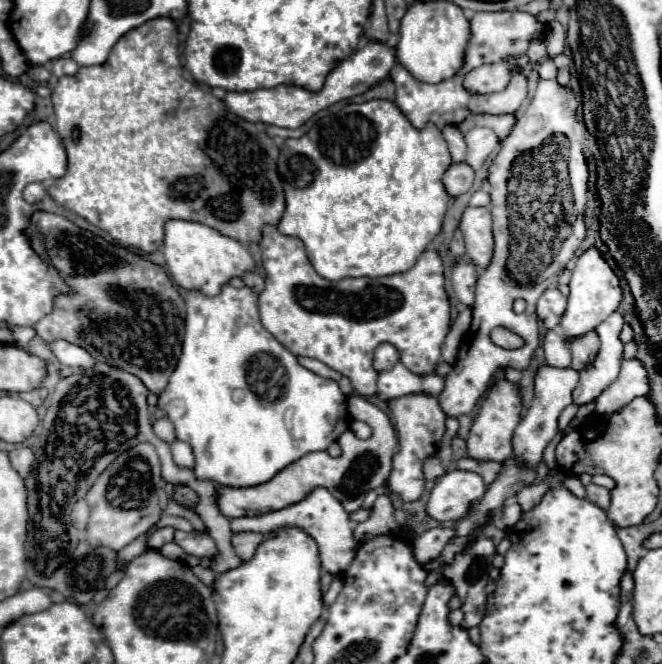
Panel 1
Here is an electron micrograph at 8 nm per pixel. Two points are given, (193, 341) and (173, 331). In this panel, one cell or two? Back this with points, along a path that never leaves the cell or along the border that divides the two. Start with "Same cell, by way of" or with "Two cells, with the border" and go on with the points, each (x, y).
Two cells, with the border (159, 396), (168, 386), (168, 381), (174, 374), (182, 354), (186, 318), (185, 297)

